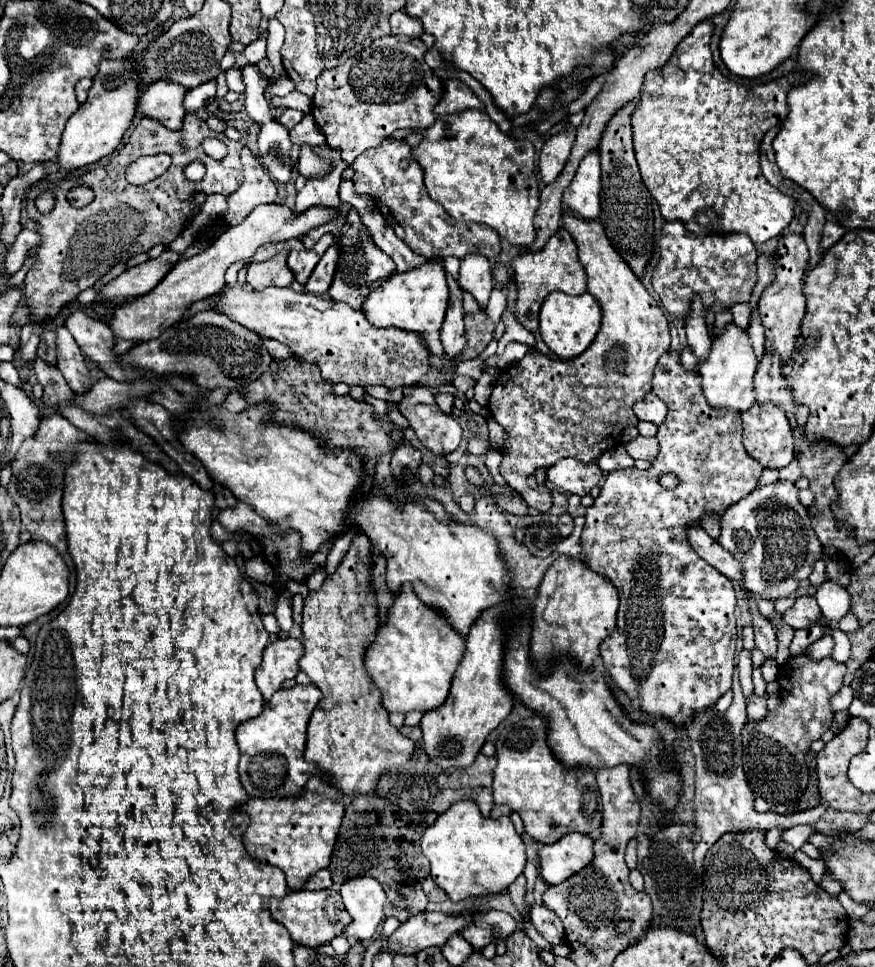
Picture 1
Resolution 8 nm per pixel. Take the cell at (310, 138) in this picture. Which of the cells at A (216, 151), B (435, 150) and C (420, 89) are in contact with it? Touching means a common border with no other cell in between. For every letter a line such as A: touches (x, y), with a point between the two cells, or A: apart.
A: apart
B: apart
C: touches (319, 127)

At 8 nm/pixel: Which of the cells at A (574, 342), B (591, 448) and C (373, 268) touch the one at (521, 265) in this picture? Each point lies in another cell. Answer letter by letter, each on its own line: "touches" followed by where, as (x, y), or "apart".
A: touches (552, 292)
B: touches (577, 253)
C: apart

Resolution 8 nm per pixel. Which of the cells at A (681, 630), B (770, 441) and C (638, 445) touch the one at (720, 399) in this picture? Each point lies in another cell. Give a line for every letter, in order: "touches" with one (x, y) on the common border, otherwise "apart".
A: touches (706, 398)
B: touches (749, 407)
C: apart

